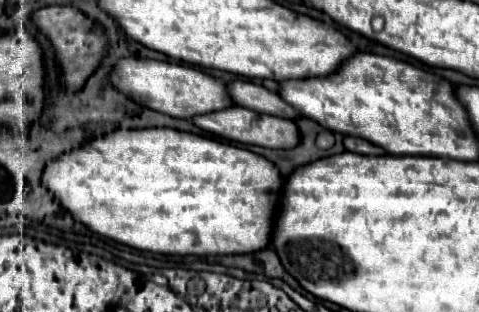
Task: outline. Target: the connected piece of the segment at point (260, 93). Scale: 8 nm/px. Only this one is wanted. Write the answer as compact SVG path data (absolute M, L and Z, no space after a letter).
M231 82L227 84L231 98L243 106L243 108L251 108L255 112L265 112L271 116L279 116L279 118L287 118L287 120L297 120L301 118L299 112L295 112L295 108L291 108L291 104L287 104L279 94L257 86L253 82Z

